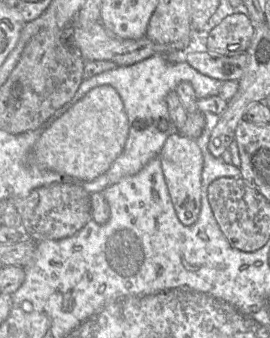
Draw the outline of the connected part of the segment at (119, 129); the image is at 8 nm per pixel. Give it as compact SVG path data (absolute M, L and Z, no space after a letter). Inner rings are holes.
M109 85L97 86L43 131L32 148L31 159L41 168L92 181L122 153L128 131L128 118L118 92Z

